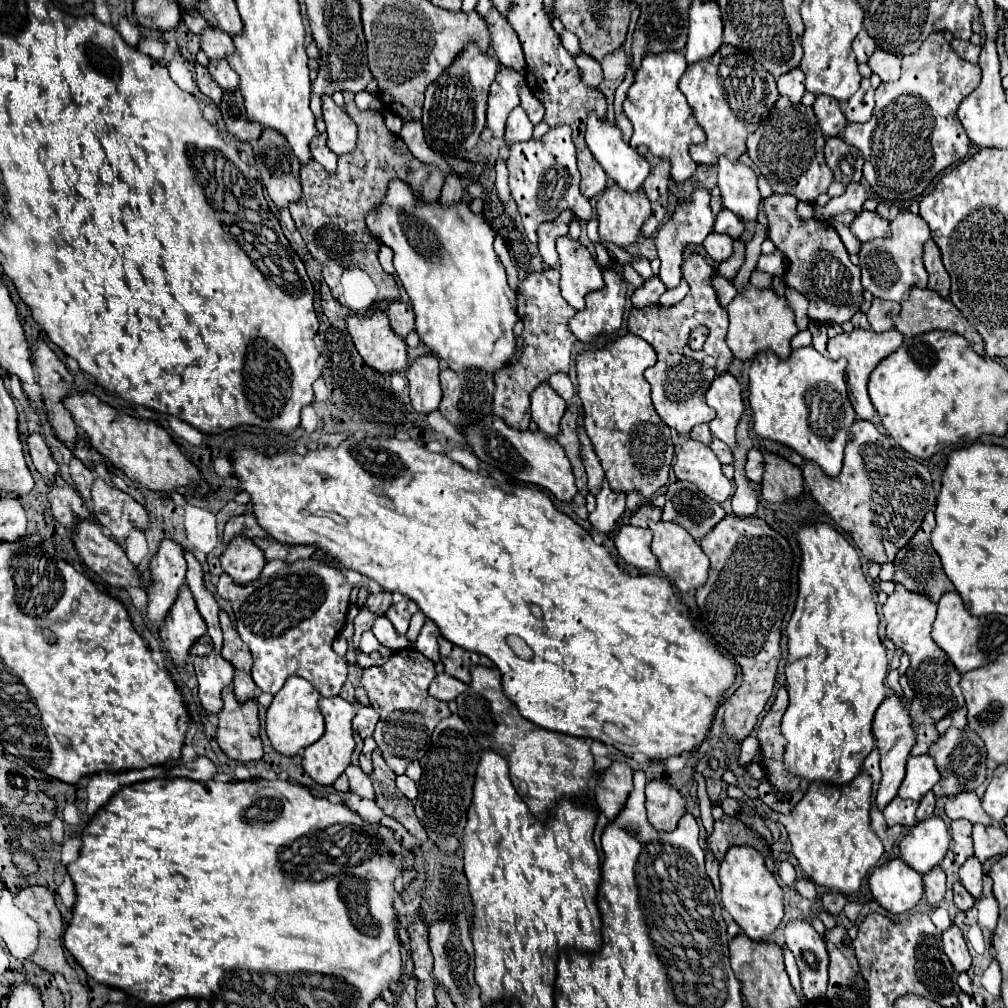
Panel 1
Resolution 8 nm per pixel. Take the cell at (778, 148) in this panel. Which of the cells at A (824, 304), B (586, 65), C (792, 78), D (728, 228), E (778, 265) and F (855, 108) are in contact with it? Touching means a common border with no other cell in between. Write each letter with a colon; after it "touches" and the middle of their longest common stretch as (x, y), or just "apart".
A: touches (788, 194)
B: apart
C: touches (789, 98)
D: apart
E: apart
F: apart

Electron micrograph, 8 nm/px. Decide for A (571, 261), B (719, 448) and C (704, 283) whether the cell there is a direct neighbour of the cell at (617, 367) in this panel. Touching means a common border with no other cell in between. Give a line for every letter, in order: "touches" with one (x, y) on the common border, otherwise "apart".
A: apart
B: apart
C: touches (647, 380)

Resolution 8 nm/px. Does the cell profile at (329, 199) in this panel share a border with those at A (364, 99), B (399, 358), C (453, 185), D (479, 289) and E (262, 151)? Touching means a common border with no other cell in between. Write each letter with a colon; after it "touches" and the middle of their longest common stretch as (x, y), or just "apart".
A: touches (364, 109)
B: touches (358, 314)
C: touches (442, 187)
D: touches (383, 199)
E: touches (300, 186)

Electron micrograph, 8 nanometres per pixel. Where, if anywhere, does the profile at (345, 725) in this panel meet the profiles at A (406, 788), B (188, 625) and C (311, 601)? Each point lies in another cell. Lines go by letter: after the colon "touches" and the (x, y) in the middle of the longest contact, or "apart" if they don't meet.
A: apart
B: apart
C: touches (329, 696)

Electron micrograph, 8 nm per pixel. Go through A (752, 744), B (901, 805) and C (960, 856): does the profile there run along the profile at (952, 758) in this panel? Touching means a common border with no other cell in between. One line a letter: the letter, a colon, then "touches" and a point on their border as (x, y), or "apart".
A: apart
B: apart
C: apart

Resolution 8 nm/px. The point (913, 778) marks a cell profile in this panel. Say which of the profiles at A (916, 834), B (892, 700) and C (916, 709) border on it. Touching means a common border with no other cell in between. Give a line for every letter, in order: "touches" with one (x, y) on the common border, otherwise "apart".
A: apart
B: touches (904, 775)
C: touches (919, 755)

